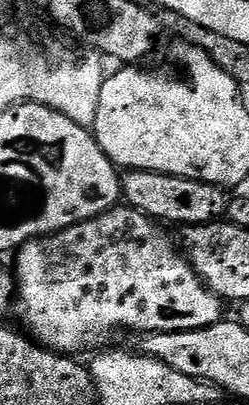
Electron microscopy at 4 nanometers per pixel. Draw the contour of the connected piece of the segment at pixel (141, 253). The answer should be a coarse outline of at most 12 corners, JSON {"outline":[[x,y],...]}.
{"outline":[[150,216],[18,248],[16,315],[59,355],[223,322]]}

